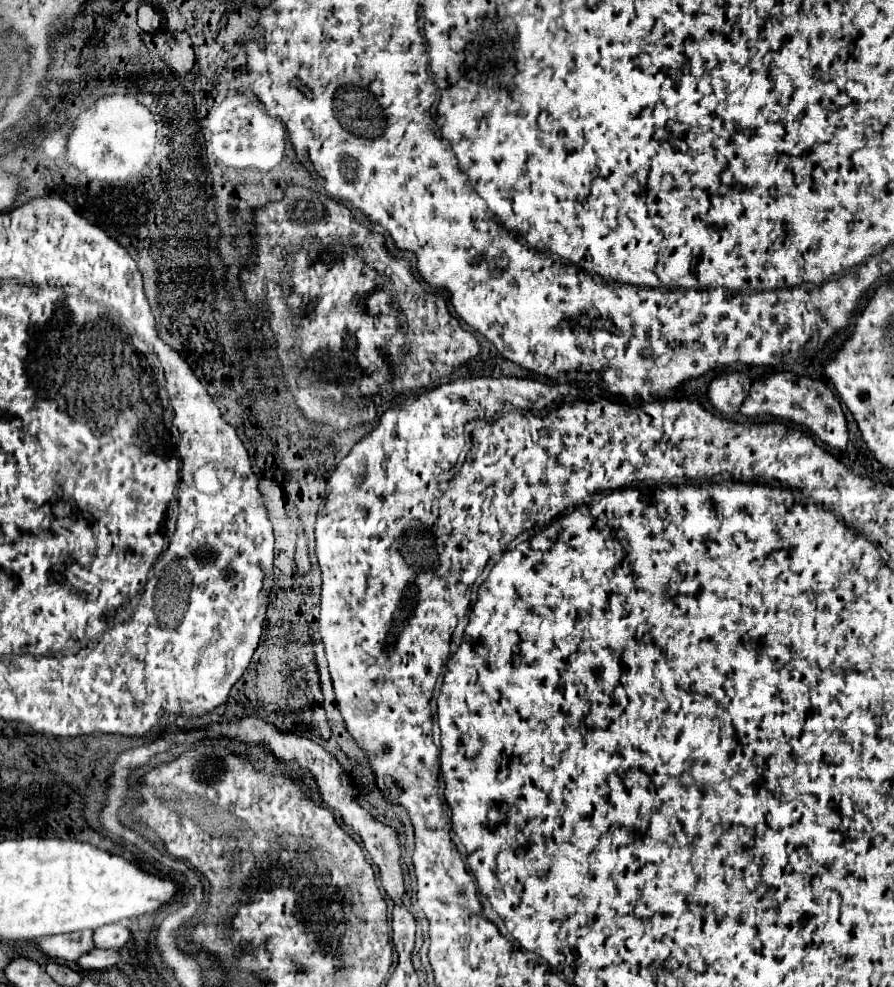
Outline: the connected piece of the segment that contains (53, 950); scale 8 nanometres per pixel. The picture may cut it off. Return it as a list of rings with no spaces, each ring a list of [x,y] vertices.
[[[80,930],[80,932],[70,932],[70,934],[46,936],[36,946],[52,960],[76,962],[82,954],[88,954],[94,948],[92,930]]]

